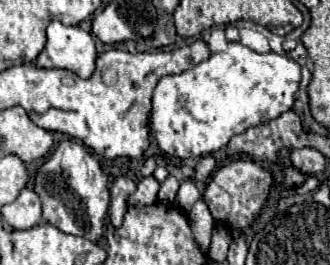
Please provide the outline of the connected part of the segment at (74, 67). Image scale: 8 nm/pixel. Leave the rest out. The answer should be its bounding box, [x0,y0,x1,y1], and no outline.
[36,20,96,78]

